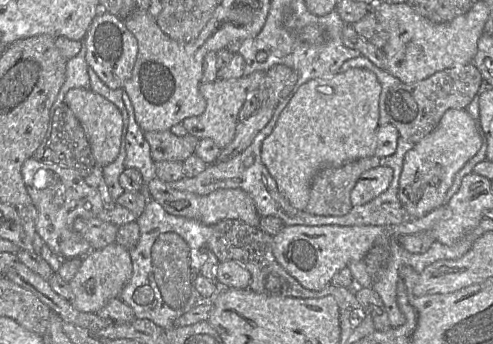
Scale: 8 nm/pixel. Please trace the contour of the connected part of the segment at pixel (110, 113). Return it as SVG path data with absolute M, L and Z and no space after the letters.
M82 88L69 90L64 97L64 104L72 110L80 122L97 165L103 167L112 163L119 155L123 131L123 117L118 107L90 89Z

